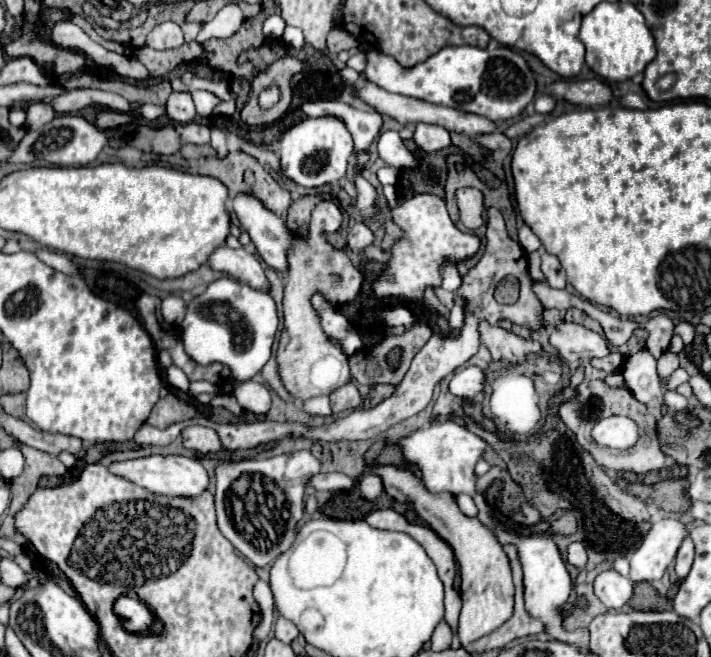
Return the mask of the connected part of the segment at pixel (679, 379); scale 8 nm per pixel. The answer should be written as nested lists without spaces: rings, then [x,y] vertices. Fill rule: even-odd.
[[[678,368],[678,370],[672,374],[672,378],[670,378],[670,382],[666,384],[666,388],[668,388],[668,390],[678,388],[680,384],[684,384],[684,382],[688,382],[688,380],[690,380],[690,374],[688,374],[684,368]]]

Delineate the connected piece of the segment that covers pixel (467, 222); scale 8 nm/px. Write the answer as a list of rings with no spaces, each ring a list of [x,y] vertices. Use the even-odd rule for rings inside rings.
[[[460,188],[456,190],[456,200],[458,200],[458,210],[460,210],[460,220],[468,230],[476,230],[484,224],[482,212],[482,192],[476,188]]]

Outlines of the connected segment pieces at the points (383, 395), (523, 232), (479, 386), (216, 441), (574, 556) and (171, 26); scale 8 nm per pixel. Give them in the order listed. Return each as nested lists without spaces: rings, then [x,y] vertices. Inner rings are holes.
[[[376,384],[376,386],[372,386],[370,392],[368,392],[368,402],[370,402],[370,406],[380,404],[380,402],[386,400],[388,396],[392,396],[392,392],[394,392],[394,386],[392,386],[392,384]]]
[[[522,226],[522,228],[520,228],[520,232],[518,232],[518,242],[520,242],[520,246],[524,248],[526,254],[536,252],[536,250],[540,248],[540,240],[538,240],[538,236],[536,236],[528,226]]]
[[[478,366],[460,368],[450,380],[450,392],[460,398],[472,398],[484,390],[484,372]]]
[[[188,426],[182,430],[182,442],[186,448],[196,450],[200,454],[212,454],[222,450],[220,438],[212,428],[206,426]]]
[[[572,542],[568,546],[568,564],[580,568],[580,574],[578,574],[576,582],[584,582],[586,580],[586,574],[588,574],[586,562],[588,562],[588,552],[586,552],[584,544],[582,542]]]
[[[162,22],[158,24],[146,40],[146,46],[152,46],[156,50],[168,50],[168,48],[176,48],[184,42],[182,30],[176,22]]]

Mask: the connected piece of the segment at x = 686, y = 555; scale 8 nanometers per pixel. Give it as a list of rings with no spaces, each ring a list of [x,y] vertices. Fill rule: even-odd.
[[[686,538],[676,554],[676,574],[678,578],[686,578],[690,572],[690,566],[694,562],[694,544],[690,538]]]

